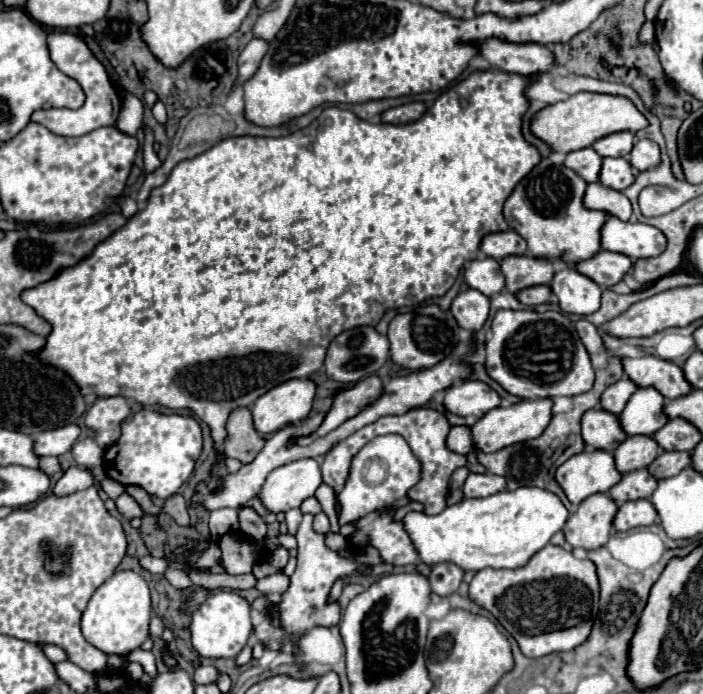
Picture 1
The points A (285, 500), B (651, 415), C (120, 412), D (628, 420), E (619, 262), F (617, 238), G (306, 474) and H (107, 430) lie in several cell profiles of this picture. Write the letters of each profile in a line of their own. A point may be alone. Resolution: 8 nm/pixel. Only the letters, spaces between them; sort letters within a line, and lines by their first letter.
A G
B D
C H
E
F

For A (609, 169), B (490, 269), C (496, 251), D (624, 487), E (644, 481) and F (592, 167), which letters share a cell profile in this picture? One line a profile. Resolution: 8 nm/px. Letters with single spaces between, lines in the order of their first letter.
A
B
C
D E
F

